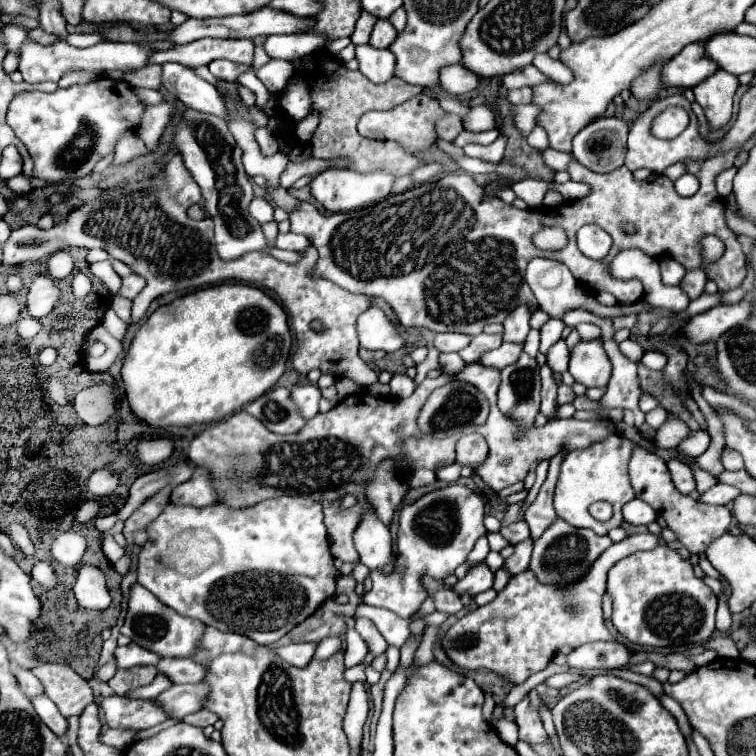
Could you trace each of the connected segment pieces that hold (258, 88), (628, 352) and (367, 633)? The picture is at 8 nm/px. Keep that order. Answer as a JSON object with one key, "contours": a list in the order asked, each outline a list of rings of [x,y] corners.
{"contours":[[[[251,71],[242,73],[237,81],[242,85],[252,90],[256,96],[256,105],[262,107],[267,102],[270,93],[265,85]]],[[[624,340],[624,342],[620,342],[620,352],[622,352],[626,358],[640,358],[640,356],[644,354],[644,348],[642,348],[638,342]]],[[[364,618],[356,620],[356,632],[358,632],[358,634],[362,636],[362,640],[366,642],[370,654],[380,656],[380,654],[388,648],[388,644],[384,642],[382,634],[376,630],[376,626],[372,626],[372,622],[368,622],[368,620],[364,620]]]]}

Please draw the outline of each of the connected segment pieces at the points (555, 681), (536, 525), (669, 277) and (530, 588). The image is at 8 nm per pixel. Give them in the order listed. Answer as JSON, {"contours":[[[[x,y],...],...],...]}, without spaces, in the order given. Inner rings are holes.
{"contours":[[[[558,673],[554,674],[554,676],[550,676],[550,678],[546,680],[546,684],[548,684],[548,686],[552,686],[552,688],[558,688],[558,690],[560,690],[560,688],[566,688],[568,684],[572,684],[574,680],[581,680],[583,678],[585,681],[588,681],[592,677],[574,675],[570,673]]],[[[560,452],[550,460],[550,468],[548,468],[548,476],[536,496],[536,500],[532,502],[532,506],[526,510],[524,520],[530,528],[532,538],[540,538],[544,534],[544,530],[556,520],[554,516],[554,506],[552,506],[552,496],[554,496],[554,486],[556,486],[556,474],[560,470],[560,464],[564,462],[568,452]]],[[[666,258],[666,260],[662,260],[660,262],[660,272],[662,272],[662,282],[664,284],[672,284],[672,286],[676,286],[684,276],[684,266],[680,266],[676,260],[672,260],[672,258]]],[[[632,534],[622,542],[612,544],[598,558],[598,562],[592,564],[588,574],[578,584],[572,584],[568,588],[538,584],[532,572],[516,574],[490,604],[480,606],[478,610],[460,618],[442,636],[442,648],[446,650],[448,658],[464,670],[488,668],[496,674],[504,674],[514,684],[520,684],[528,676],[544,670],[556,650],[564,644],[576,648],[586,642],[614,640],[614,636],[604,626],[600,606],[606,592],[606,572],[612,564],[626,558],[628,554],[652,550],[654,546],[658,546],[656,534]],[[572,608],[578,610],[574,616],[568,612]]]]}

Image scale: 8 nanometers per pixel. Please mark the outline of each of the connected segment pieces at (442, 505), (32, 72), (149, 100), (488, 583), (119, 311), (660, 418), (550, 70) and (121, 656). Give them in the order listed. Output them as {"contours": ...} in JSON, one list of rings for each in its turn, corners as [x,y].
{"contours":[[[[450,484],[428,492],[400,510],[396,568],[392,574],[382,574],[380,570],[370,572],[372,588],[362,596],[362,602],[386,608],[400,618],[410,618],[426,600],[426,590],[422,588],[420,578],[446,578],[454,574],[454,570],[464,564],[476,540],[484,534],[484,500],[478,494],[468,490],[464,484]]],[[[4,26],[2,34],[6,36],[6,48],[20,52],[20,66],[24,80],[30,84],[38,82],[58,82],[58,78],[68,70],[88,70],[88,72],[110,72],[110,70],[138,70],[146,66],[146,58],[152,52],[150,48],[140,48],[130,42],[100,42],[90,48],[74,48],[66,42],[54,42],[52,46],[40,46],[26,40],[28,30],[22,26]]],[[[134,88],[134,92],[138,94],[138,98],[144,102],[144,104],[162,104],[164,98],[158,90],[148,90],[148,88]]],[[[480,562],[480,564],[476,564],[474,568],[470,568],[468,574],[466,574],[462,580],[458,580],[458,582],[454,584],[454,592],[456,592],[456,594],[468,592],[470,596],[476,596],[476,594],[480,594],[480,592],[490,590],[490,588],[492,588],[492,582],[494,582],[492,570],[488,568],[486,562]]],[[[116,294],[114,300],[112,300],[112,306],[110,306],[110,308],[116,312],[118,318],[122,318],[126,324],[130,324],[130,304],[132,304],[132,302],[130,302],[128,298]]],[[[657,406],[652,411],[645,415],[645,422],[654,430],[658,428],[666,421],[667,412],[662,406]]],[[[544,52],[544,54],[536,54],[534,60],[532,60],[532,64],[534,64],[542,74],[546,74],[550,80],[554,80],[554,82],[568,84],[568,82],[572,80],[572,72],[570,72],[568,68],[564,68],[562,62],[552,60],[546,52]]],[[[130,642],[128,646],[118,646],[116,652],[116,662],[118,662],[118,668],[132,668],[132,666],[142,666],[142,664],[158,664],[160,662],[160,656],[150,652],[150,650],[144,650],[142,646]]]]}

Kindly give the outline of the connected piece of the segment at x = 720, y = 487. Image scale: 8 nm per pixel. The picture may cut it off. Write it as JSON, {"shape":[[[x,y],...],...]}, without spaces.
{"shape":[[[718,482],[706,494],[700,496],[700,502],[706,502],[706,504],[730,504],[738,496],[740,496],[740,490],[736,490],[734,486],[728,486],[728,484],[720,484]]]}

